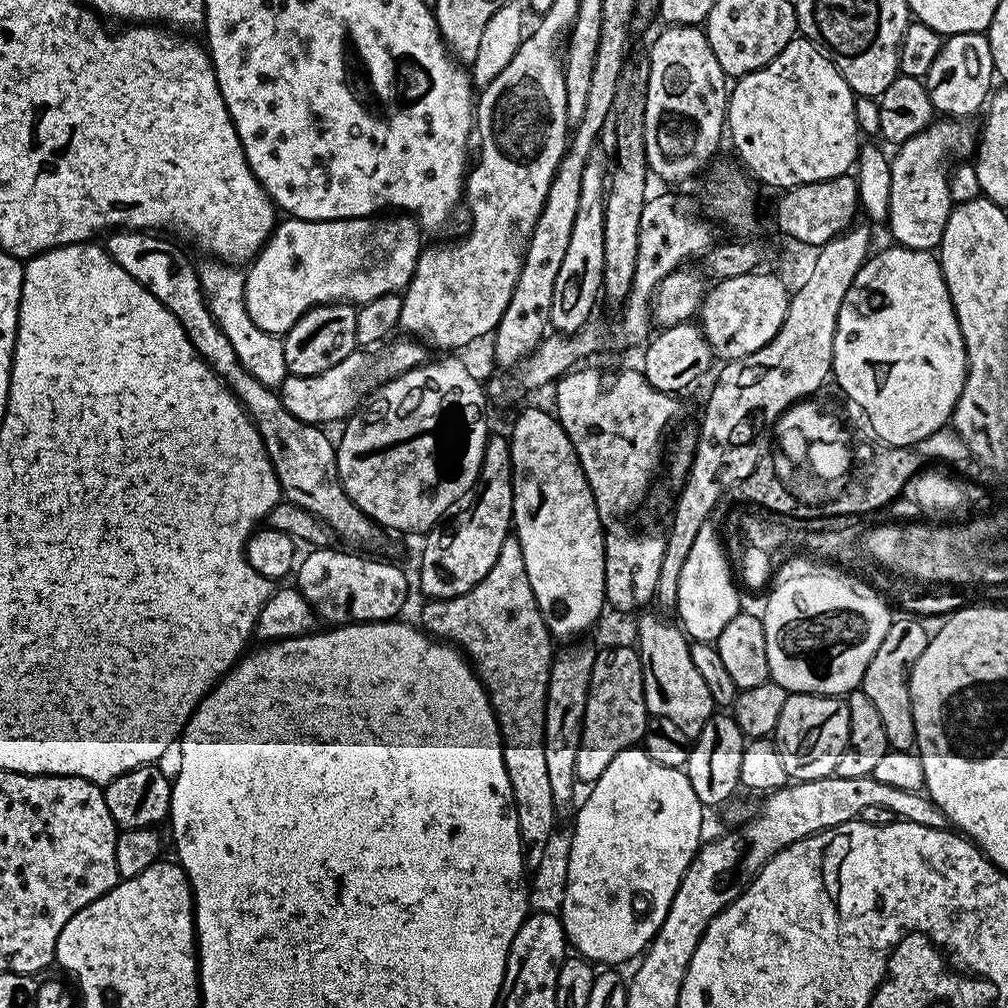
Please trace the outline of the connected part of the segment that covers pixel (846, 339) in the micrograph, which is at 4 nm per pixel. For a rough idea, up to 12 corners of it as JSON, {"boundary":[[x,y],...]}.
{"boundary":[[868,256],[831,375],[881,445],[951,421],[968,355],[939,259]]}

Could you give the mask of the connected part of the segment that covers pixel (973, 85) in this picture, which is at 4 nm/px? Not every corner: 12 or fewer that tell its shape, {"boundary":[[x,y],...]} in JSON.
{"boundary":[[983,32],[947,37],[922,77],[933,109],[968,118],[993,91]]}

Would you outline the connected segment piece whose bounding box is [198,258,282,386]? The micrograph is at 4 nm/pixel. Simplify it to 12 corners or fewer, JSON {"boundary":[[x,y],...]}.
{"boundary":[[208,258],[200,284],[226,338],[258,382],[279,385],[279,349],[259,356],[242,302],[244,272]]}

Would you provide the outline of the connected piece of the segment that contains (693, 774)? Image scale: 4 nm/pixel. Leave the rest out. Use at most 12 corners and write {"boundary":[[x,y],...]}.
{"boundary":[[714,714],[691,741],[686,771],[705,806],[741,787],[746,737]]}

